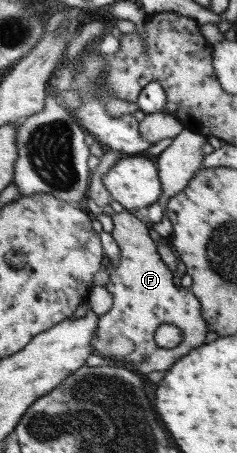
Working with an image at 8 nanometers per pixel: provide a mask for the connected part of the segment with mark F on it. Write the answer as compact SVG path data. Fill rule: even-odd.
M124 211L112 215L112 219L115 228L111 234L119 246L119 259L104 287L113 294L113 305L108 312L98 316L91 346L97 355L110 358L119 366L126 366L135 372L147 375L167 370L179 356L205 342L208 332L201 316L199 299L191 289L175 285L173 271L160 258L149 229L139 218ZM163 324L173 324L183 331L183 340L177 347L162 349L155 342L155 332Z

